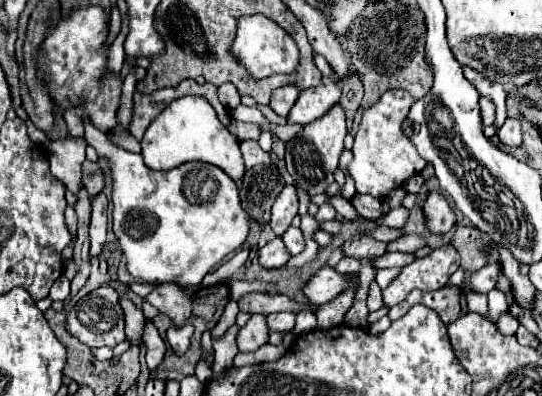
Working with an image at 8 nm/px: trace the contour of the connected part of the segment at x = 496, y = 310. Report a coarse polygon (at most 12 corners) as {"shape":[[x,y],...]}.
{"shape":[[490,290],[490,322],[498,318],[508,310],[506,294],[500,290]]}

